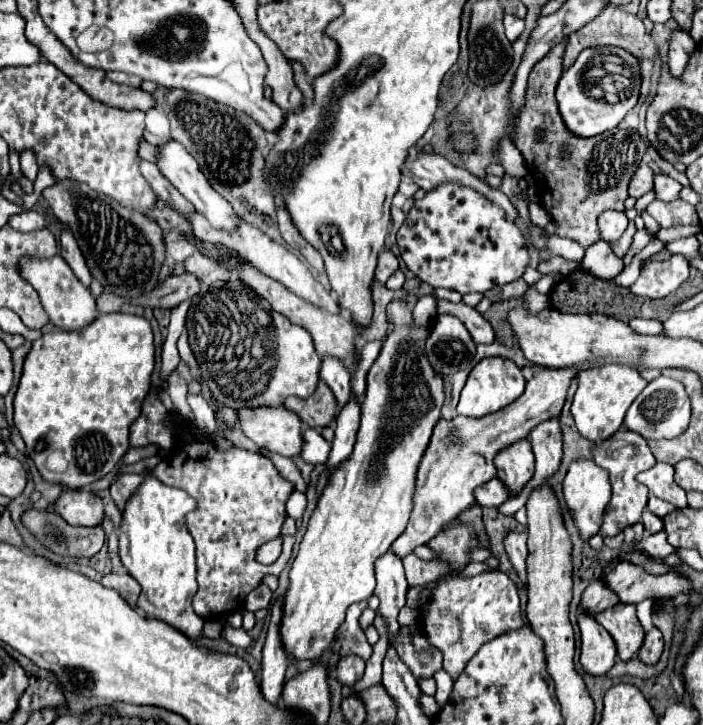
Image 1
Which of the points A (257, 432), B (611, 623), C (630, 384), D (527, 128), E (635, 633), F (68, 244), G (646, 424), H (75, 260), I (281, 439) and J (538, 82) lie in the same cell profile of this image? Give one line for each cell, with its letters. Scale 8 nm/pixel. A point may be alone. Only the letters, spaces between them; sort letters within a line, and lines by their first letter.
A I
B E
C
D J
F H
G

